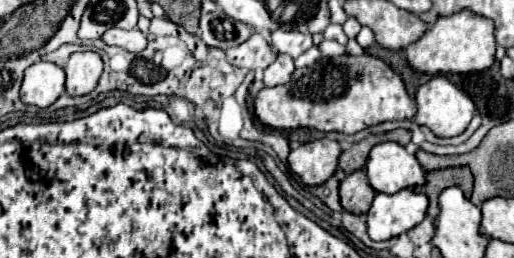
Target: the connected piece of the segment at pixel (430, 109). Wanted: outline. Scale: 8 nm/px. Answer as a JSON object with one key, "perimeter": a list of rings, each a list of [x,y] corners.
{"perimeter":[[[444,75],[433,76],[429,82],[419,86],[415,94],[415,102],[417,102],[415,122],[425,124],[439,138],[451,138],[451,136],[461,134],[469,126],[471,118],[475,116],[473,100],[462,88],[451,84],[451,81]]]}

